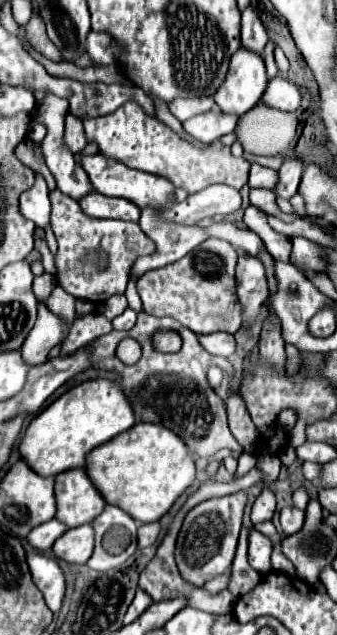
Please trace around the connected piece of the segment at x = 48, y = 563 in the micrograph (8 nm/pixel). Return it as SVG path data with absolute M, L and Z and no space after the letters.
M29 553L27 563L29 563L31 575L33 575L33 583L43 593L47 607L57 615L61 609L61 603L63 603L63 595L65 595L63 571L59 569L55 559L51 559L43 553Z

